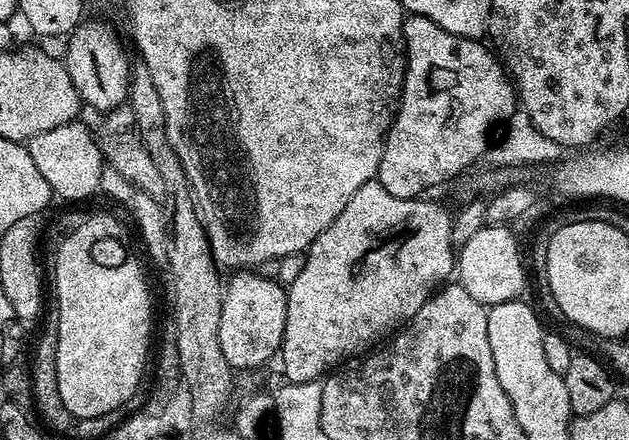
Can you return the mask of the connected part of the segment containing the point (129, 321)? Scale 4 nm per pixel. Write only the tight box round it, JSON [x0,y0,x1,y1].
[54,213,152,421]

